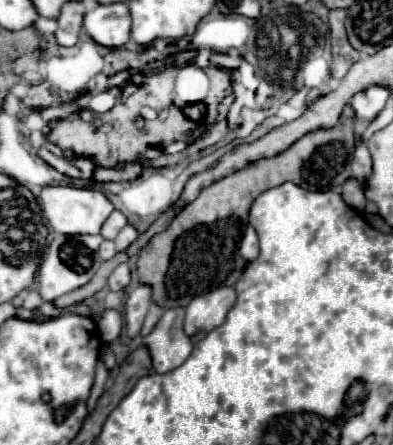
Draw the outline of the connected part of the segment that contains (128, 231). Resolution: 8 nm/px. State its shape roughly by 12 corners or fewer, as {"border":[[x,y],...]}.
{"border":[[132,225],[126,227],[114,239],[116,249],[124,251],[136,237]]}

